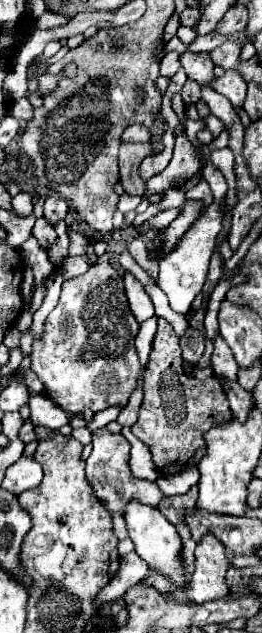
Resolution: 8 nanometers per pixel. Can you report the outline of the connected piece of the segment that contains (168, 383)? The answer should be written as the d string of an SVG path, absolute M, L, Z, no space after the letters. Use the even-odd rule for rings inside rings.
M159 319L149 363L145 367L143 391L145 399L139 407L139 419L131 431L151 449L153 461L161 475L175 475L175 471L181 471L195 451L205 447L205 433L215 425L229 423L233 417L217 377L199 381L185 375L181 367L179 339L165 319Z

